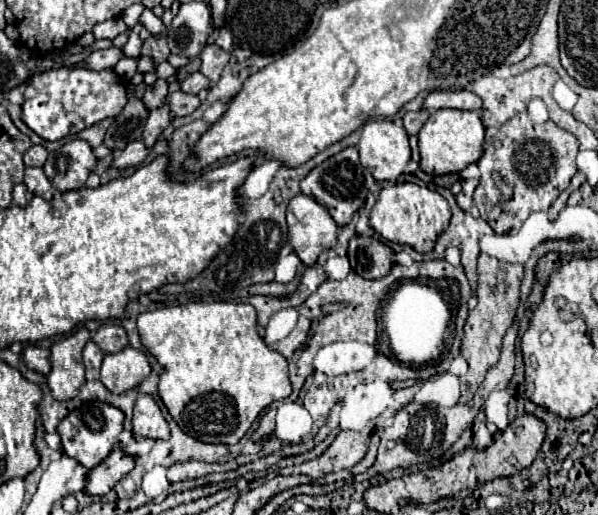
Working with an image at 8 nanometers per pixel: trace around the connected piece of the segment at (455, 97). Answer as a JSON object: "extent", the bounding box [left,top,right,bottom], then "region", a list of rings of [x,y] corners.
{"extent":[425,90,481,110],"region":[[[435,90],[429,92],[425,102],[425,110],[439,110],[439,108],[457,108],[457,110],[479,110],[481,100],[473,92],[467,90]]]}

